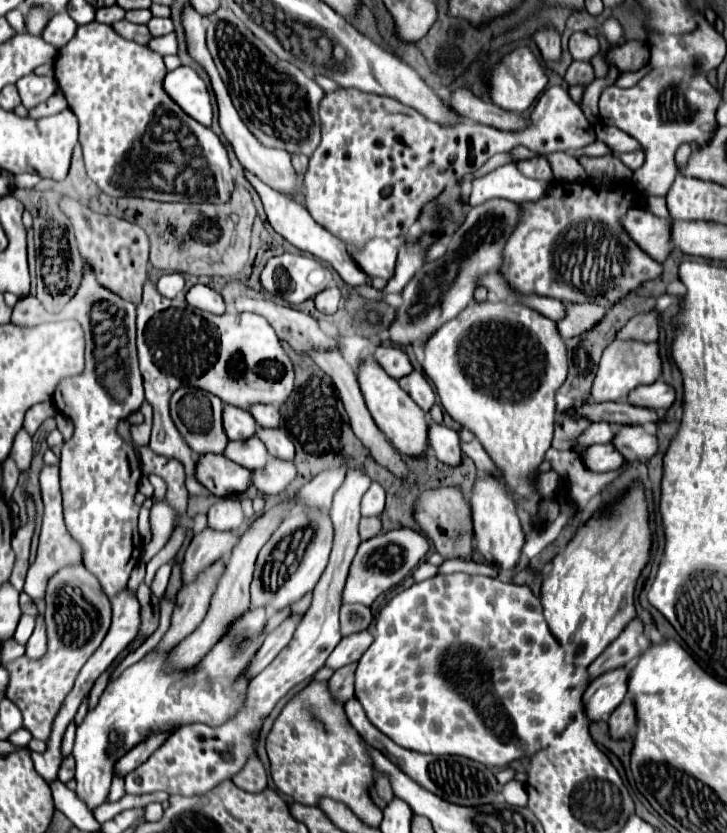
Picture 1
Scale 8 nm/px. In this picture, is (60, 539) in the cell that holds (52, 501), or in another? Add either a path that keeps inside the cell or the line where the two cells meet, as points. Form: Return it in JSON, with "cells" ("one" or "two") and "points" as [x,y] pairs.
{"cells":"one","points":[[57,520]]}

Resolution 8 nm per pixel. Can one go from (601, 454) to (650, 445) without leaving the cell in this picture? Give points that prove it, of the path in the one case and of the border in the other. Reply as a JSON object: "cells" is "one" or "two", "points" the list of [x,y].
{"cells":"two","points":[[612,443],[615,446],[615,449],[619,450],[619,453],[623,455],[627,462]]}

